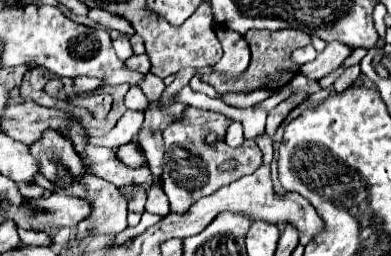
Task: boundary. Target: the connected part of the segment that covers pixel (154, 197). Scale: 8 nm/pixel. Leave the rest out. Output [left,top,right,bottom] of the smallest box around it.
[146,185,170,217]

